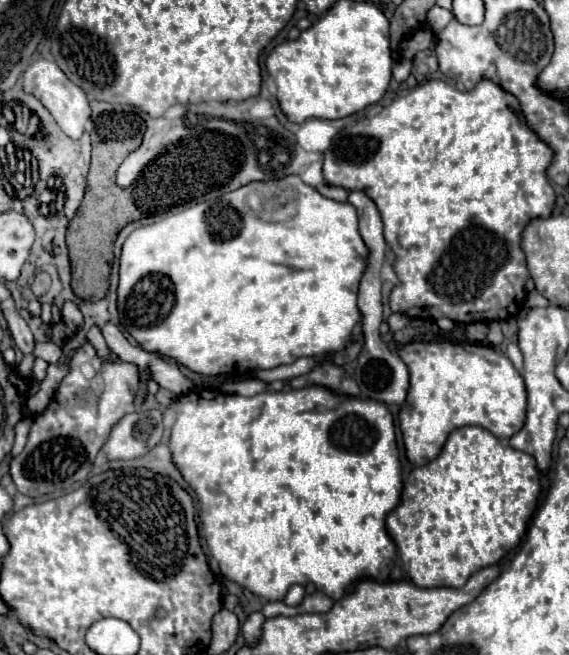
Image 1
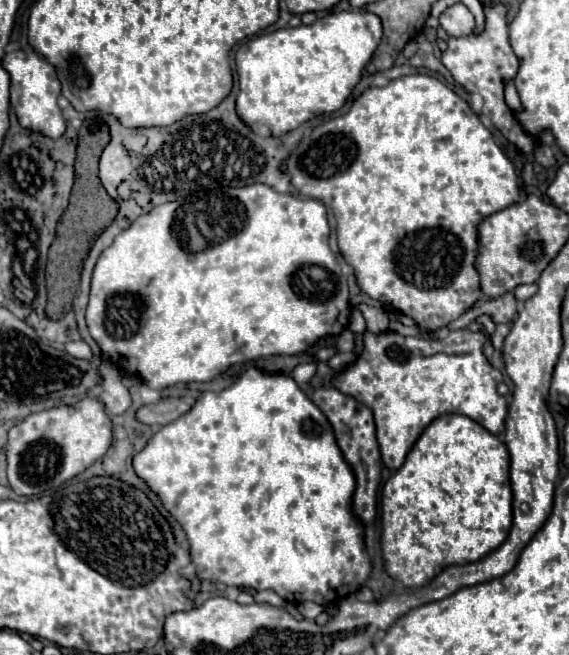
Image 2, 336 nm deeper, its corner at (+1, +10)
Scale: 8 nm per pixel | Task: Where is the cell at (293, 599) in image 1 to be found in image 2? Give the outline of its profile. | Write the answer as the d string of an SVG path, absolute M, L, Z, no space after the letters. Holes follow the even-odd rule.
M302 602L302 604L298 604L296 608L298 608L298 612L300 612L304 618L308 618L308 620L314 620L314 618L322 612L322 606L318 606L318 604L314 604L314 602Z

